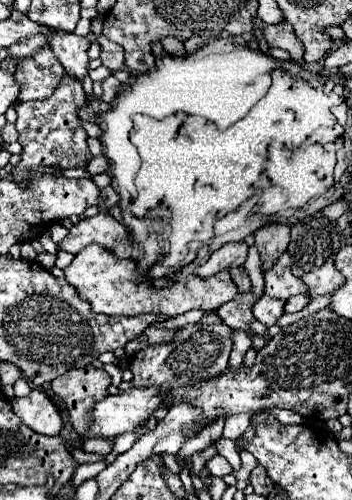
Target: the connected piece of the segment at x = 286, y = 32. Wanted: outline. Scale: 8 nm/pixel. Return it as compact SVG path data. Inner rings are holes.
M283 21L281 25L265 25L263 35L271 47L285 49L285 51L289 51L289 55L295 63L303 63L303 45L293 35L293 27L287 21Z

